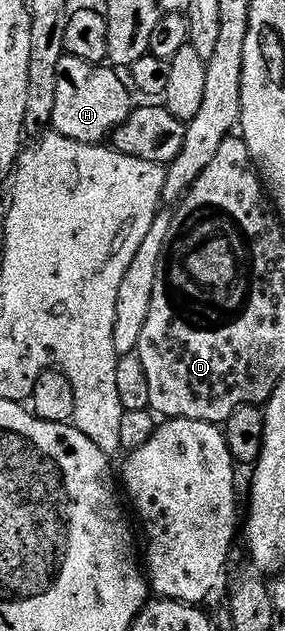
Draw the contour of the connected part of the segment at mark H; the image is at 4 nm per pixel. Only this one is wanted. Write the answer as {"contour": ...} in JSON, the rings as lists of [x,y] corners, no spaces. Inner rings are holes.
{"contour":[[[69,56],[62,57],[60,64],[56,64],[56,108],[53,129],[74,142],[105,143],[114,131],[124,124],[124,120],[128,120],[132,109],[131,87],[124,78],[122,83],[122,78],[117,73],[121,74],[106,64],[85,62]]]}

